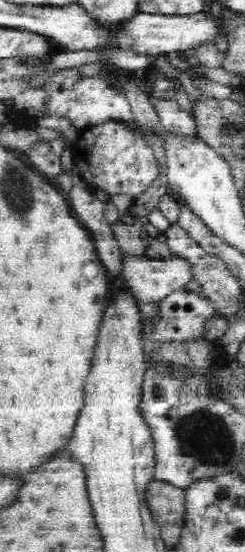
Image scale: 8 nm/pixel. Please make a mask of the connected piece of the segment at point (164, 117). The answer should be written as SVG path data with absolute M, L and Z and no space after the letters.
M154 94L150 98L153 108L157 112L159 123L164 129L179 129L183 133L196 131L189 113L179 106L174 96L155 96Z

